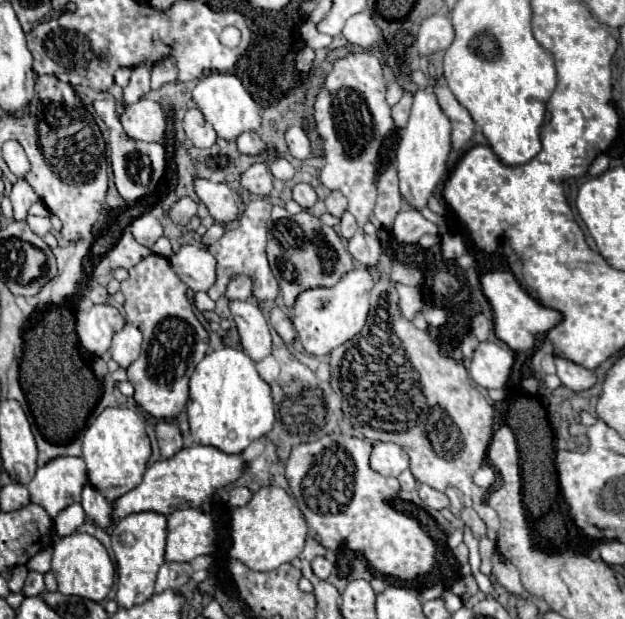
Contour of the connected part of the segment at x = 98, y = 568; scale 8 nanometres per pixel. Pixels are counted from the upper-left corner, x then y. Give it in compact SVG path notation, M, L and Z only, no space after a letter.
M72 533L68 537L62 537L54 545L52 555L52 571L58 581L58 591L64 595L78 595L92 601L102 601L112 583L114 583L114 563L110 561L110 555L106 547L88 533Z

